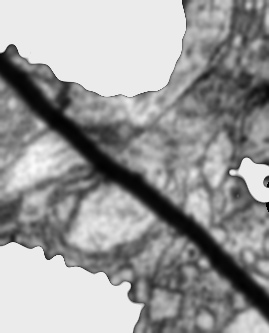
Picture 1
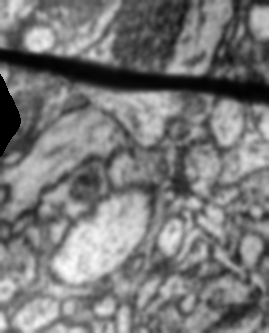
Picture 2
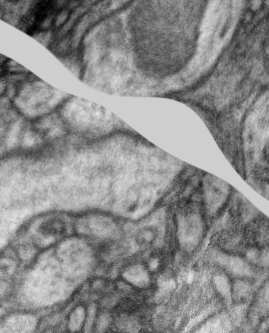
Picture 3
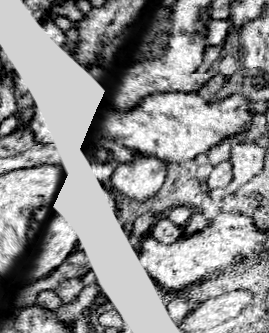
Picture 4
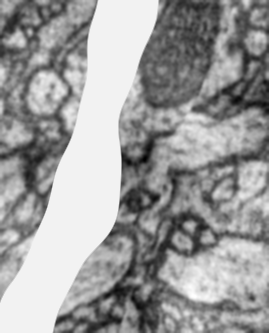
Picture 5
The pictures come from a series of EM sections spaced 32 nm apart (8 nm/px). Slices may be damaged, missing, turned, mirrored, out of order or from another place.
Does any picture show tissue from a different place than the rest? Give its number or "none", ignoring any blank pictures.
none

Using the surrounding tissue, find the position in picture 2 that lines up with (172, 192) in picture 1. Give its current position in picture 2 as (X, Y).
(168, 145)

